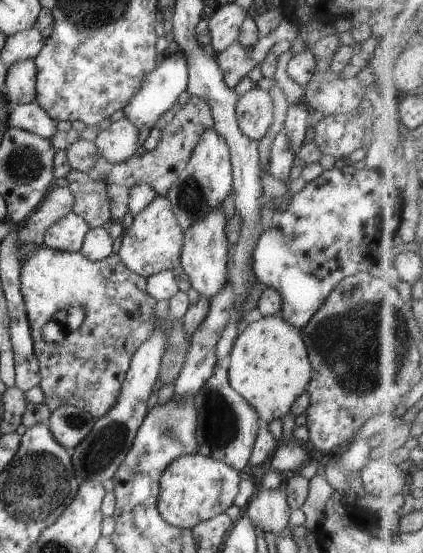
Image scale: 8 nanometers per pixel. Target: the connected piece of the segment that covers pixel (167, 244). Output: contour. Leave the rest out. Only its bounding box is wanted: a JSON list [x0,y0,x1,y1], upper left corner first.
[118,195,183,276]

